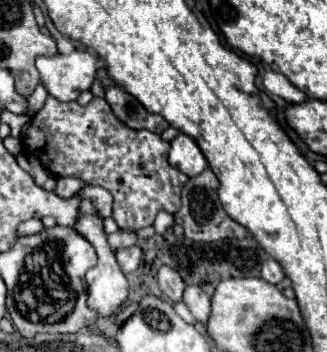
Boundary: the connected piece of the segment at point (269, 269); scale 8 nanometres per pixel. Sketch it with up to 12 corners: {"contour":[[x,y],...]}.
{"contour":[[274,259],[262,265],[262,279],[278,285],[284,279],[282,267]]}

